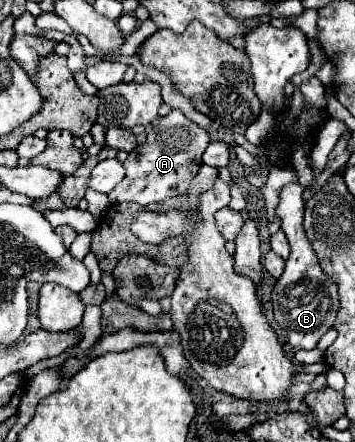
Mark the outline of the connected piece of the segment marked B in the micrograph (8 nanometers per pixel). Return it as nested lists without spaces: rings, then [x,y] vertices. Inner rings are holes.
[[[293,183],[285,185],[279,193],[279,205],[277,205],[277,217],[281,219],[281,229],[285,231],[291,255],[285,261],[285,271],[277,279],[273,287],[273,309],[275,309],[275,321],[287,331],[287,339],[293,345],[293,349],[315,349],[317,341],[333,327],[335,315],[339,309],[339,297],[337,297],[337,285],[331,281],[319,267],[317,255],[305,237],[303,231],[303,187]]]

